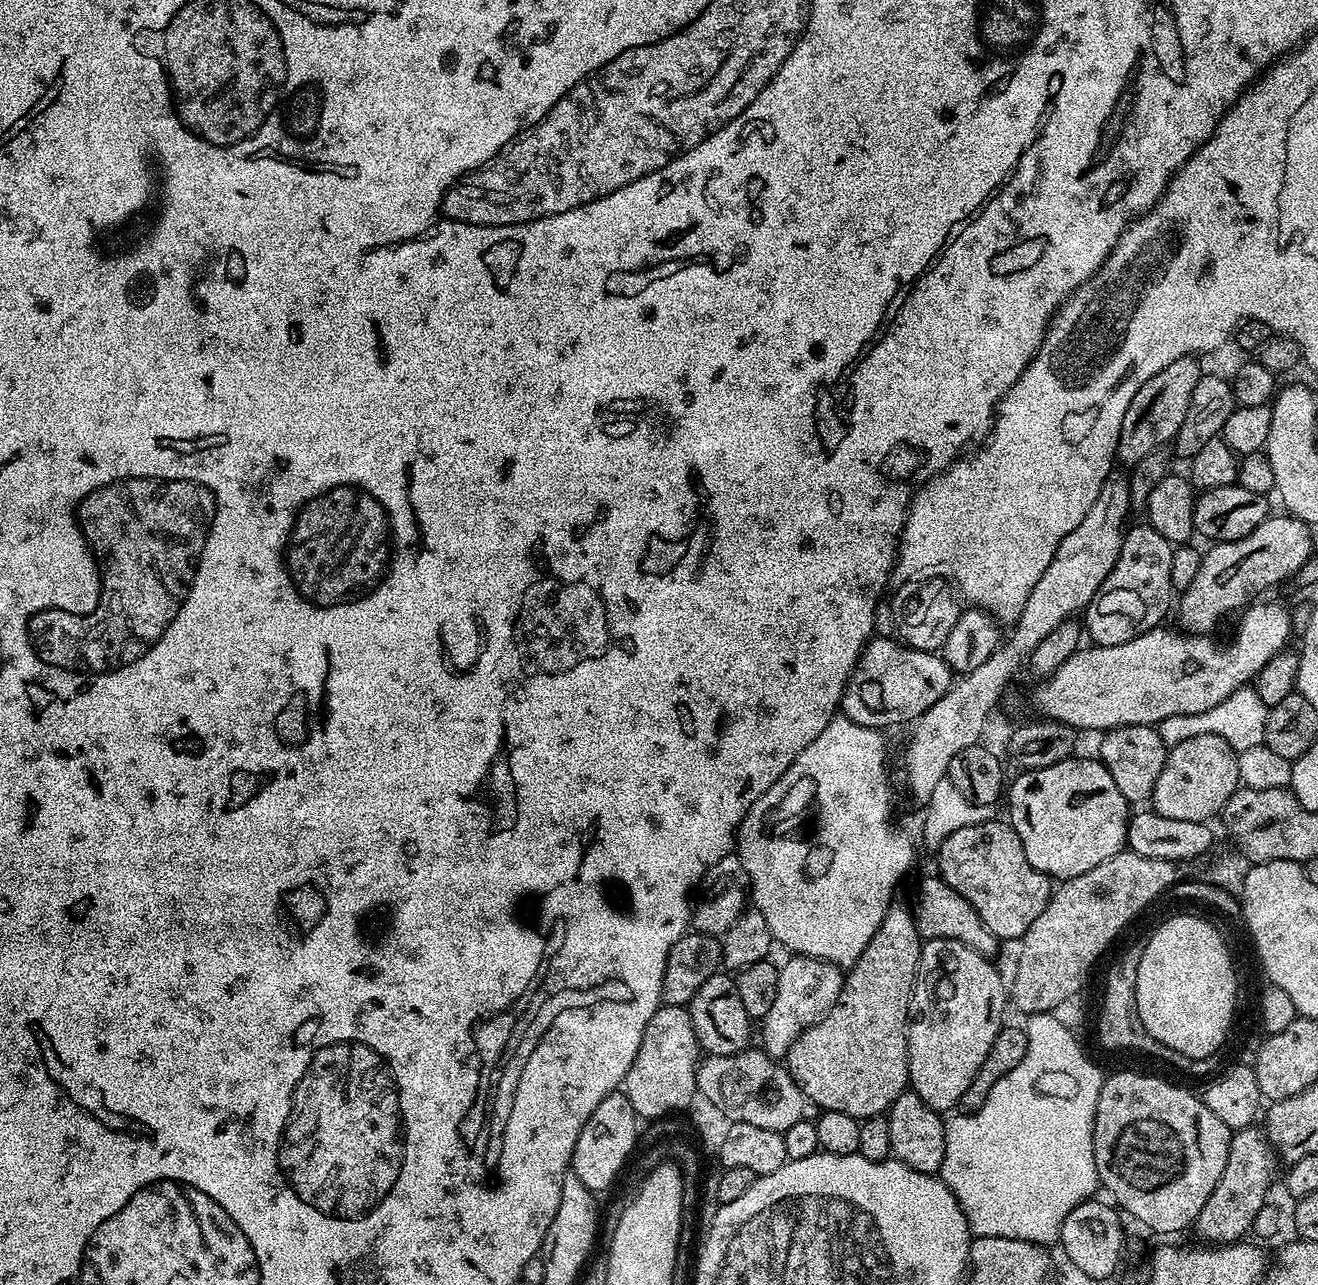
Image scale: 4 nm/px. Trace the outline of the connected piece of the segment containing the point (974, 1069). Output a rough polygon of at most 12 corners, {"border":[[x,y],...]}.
{"border":[[930,940],[907,1021],[908,1082],[948,1114],[1005,1023],[1006,980]]}

